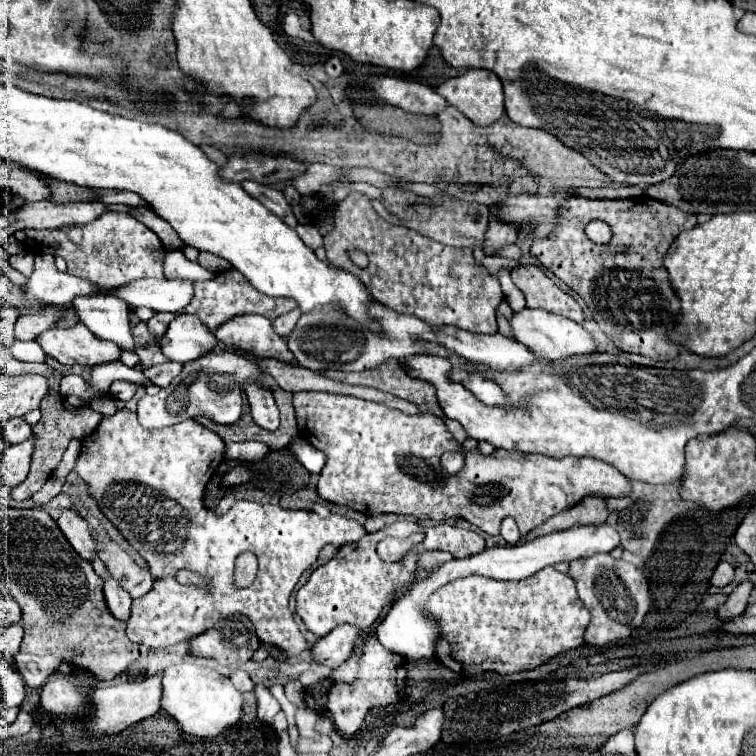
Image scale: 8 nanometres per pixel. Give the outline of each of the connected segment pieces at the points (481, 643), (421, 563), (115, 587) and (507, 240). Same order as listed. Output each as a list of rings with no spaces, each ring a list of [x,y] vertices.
[[[544,567],[532,577],[520,581],[496,581],[482,575],[456,579],[454,583],[448,583],[440,587],[436,593],[432,593],[422,609],[440,625],[440,633],[436,639],[436,659],[442,665],[448,663],[448,649],[450,659],[460,663],[462,671],[468,675],[512,675],[520,671],[532,671],[548,663],[552,657],[564,653],[566,649],[576,649],[584,645],[584,631],[590,623],[590,611],[580,601],[572,577],[556,571],[554,567]]]
[[[422,551],[418,555],[418,567],[416,567],[416,577],[422,579],[422,575],[426,575],[428,567],[436,567],[438,563],[446,561],[446,559],[452,559],[450,553],[446,551]]]
[[[116,579],[104,581],[104,597],[106,597],[106,603],[108,603],[110,613],[112,613],[116,619],[122,619],[122,621],[128,621],[128,619],[130,619],[132,599],[130,599],[130,595],[118,585]]]
[[[490,215],[490,225],[482,241],[482,251],[486,255],[496,255],[502,247],[516,243],[516,231],[514,227],[502,227],[494,215]]]

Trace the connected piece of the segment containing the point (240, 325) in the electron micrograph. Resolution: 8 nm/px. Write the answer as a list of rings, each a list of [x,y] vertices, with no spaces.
[[[244,313],[228,319],[214,331],[216,339],[226,345],[236,345],[246,353],[254,353],[258,357],[274,357],[284,363],[292,363],[286,341],[276,335],[272,321],[264,315]]]

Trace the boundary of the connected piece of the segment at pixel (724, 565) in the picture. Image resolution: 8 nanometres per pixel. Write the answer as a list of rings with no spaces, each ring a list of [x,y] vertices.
[[[720,561],[712,579],[710,579],[710,583],[714,587],[726,587],[732,581],[732,577],[734,577],[734,565],[730,565],[728,561]]]

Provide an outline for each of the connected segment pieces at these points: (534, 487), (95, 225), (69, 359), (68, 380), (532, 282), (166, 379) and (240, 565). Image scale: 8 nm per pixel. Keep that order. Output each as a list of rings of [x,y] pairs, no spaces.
[[[318,391],[294,393],[294,409],[300,435],[328,455],[326,467],[320,473],[318,495],[328,503],[344,505],[364,515],[396,513],[414,515],[420,521],[446,521],[452,517],[462,517],[488,535],[498,535],[502,519],[512,517],[520,529],[520,535],[528,535],[546,519],[574,507],[586,495],[620,497],[628,495],[630,491],[630,481],[622,473],[618,473],[616,467],[604,461],[596,461],[592,457],[552,459],[544,455],[526,455],[504,449],[496,449],[492,455],[482,455],[480,451],[464,451],[464,467],[456,475],[450,475],[442,469],[440,455],[444,451],[456,451],[458,443],[438,417],[404,415],[380,403]]]
[[[108,211],[86,225],[66,225],[52,231],[28,229],[26,235],[28,239],[24,249],[28,253],[36,255],[36,253],[58,251],[58,255],[62,255],[68,263],[66,273],[90,279],[96,285],[102,285],[106,289],[118,289],[144,277],[164,279],[162,261],[164,261],[166,249],[146,225],[142,225],[128,213]]]
[[[82,323],[70,329],[48,329],[36,341],[48,357],[70,367],[96,367],[120,359],[120,349],[114,343],[94,337]]]
[[[66,375],[62,377],[62,383],[60,383],[60,391],[62,395],[80,395],[84,399],[84,403],[92,403],[94,399],[100,399],[102,393],[92,393],[88,387],[86,387],[86,381],[84,377],[80,375]]]
[[[520,265],[511,271],[511,277],[516,287],[526,297],[526,307],[532,309],[546,309],[552,313],[558,313],[562,317],[568,317],[576,323],[584,321],[584,313],[580,305],[560,291],[540,267],[536,265]]]
[[[166,361],[162,365],[154,365],[154,367],[146,367],[142,369],[142,373],[146,375],[146,379],[158,387],[168,387],[170,381],[182,371],[182,363],[174,363],[174,361]]]
[[[244,552],[236,559],[234,587],[248,587],[258,572],[258,561],[250,552]]]

